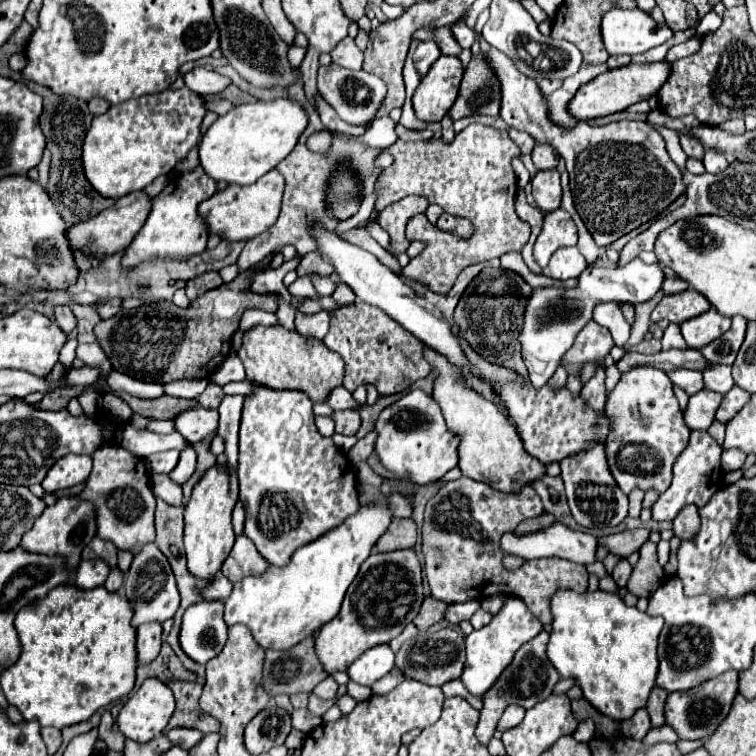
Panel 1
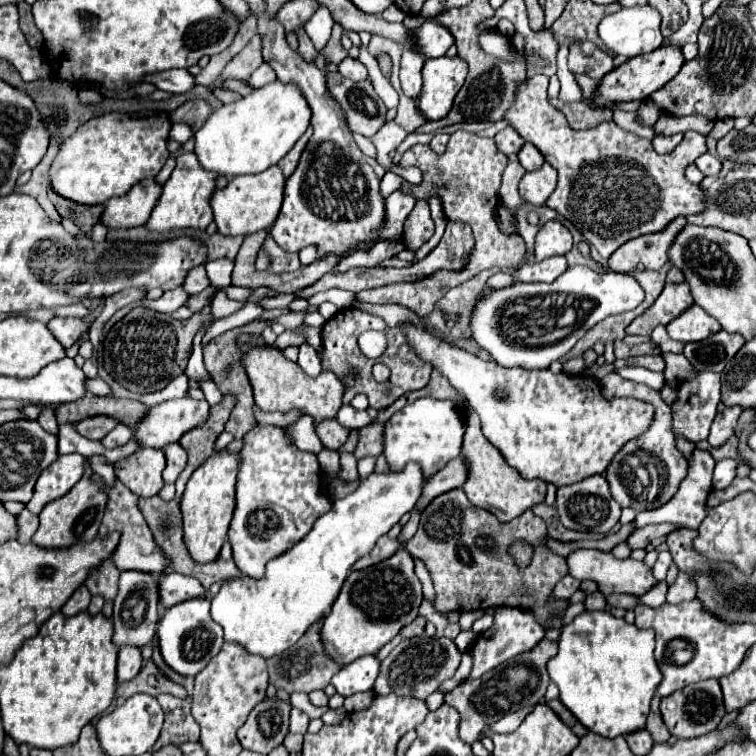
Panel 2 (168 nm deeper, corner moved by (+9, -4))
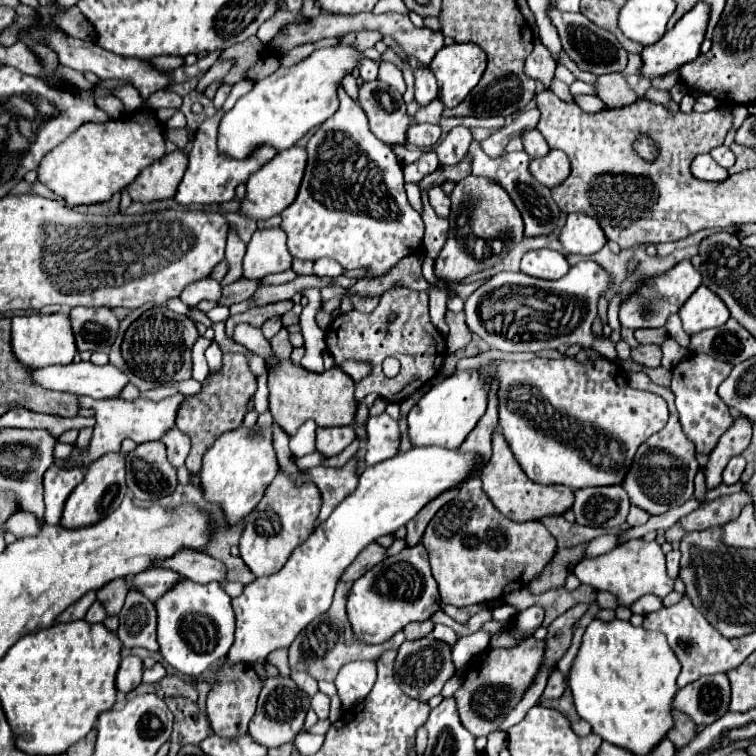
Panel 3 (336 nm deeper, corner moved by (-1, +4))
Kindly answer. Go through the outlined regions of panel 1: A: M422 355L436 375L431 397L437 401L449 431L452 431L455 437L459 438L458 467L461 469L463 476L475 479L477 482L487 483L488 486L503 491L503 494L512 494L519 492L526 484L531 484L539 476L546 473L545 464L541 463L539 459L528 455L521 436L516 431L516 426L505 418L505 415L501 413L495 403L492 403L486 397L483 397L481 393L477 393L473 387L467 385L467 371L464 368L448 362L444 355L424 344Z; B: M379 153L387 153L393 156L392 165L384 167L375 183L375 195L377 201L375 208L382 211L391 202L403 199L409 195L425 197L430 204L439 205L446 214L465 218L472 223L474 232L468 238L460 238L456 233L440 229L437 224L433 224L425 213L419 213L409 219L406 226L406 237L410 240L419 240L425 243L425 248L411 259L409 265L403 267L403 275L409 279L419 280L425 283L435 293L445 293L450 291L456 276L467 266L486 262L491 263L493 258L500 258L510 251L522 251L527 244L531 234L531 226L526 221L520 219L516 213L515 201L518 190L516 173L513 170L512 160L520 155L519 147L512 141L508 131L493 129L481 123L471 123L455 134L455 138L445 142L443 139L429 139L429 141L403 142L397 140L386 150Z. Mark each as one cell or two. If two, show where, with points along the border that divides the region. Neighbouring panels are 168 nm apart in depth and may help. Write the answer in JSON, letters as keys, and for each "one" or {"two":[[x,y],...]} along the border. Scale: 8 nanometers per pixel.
{"A":"one","B":"one"}

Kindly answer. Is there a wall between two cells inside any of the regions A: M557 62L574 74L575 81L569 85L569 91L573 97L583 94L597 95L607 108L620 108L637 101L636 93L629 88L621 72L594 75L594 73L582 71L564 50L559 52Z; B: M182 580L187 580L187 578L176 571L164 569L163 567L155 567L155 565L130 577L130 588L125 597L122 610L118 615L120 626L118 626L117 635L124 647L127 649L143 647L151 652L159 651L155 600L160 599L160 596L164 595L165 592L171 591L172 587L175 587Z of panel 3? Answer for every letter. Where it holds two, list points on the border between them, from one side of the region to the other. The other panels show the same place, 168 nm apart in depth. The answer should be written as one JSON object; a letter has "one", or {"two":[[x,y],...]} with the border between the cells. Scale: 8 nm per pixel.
{"A":{"two":[[575,80],[579,79],[588,82],[594,87],[596,94]]},"B":{"two":[[130,587],[136,587],[154,601]]}}

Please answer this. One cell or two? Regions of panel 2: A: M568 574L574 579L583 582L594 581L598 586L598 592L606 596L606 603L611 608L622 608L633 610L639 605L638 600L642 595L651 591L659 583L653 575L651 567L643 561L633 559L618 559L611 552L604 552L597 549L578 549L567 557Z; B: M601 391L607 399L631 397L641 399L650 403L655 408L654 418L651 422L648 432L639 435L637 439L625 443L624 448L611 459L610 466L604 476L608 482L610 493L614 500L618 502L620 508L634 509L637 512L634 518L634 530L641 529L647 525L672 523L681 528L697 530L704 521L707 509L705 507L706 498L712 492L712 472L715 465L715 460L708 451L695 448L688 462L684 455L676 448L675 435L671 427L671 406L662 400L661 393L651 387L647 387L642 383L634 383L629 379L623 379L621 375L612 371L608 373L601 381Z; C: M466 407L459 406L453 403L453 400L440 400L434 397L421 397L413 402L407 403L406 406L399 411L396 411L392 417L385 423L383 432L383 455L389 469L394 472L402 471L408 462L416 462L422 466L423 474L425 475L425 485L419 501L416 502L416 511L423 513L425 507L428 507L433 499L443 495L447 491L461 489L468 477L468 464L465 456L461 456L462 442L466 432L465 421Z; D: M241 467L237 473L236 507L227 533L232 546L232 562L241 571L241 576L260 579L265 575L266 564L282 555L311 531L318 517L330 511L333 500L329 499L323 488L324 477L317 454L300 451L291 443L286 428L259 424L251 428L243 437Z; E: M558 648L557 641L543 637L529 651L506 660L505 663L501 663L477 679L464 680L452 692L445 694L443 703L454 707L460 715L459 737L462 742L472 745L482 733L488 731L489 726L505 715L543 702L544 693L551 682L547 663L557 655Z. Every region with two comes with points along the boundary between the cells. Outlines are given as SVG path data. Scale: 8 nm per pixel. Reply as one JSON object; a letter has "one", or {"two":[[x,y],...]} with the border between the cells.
{"A":{"two":[[606,596],[615,593],[626,593],[638,598]]},"B":{"two":[[689,462],[686,474],[678,484],[677,490],[665,503],[657,508],[637,512]]},"C":{"two":[[460,456],[456,456],[446,462],[426,479]]},"D":"one","E":"one"}

